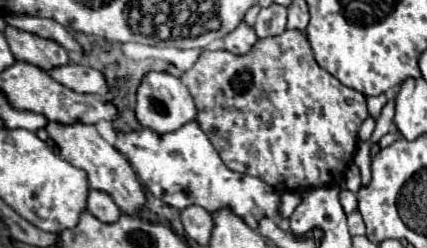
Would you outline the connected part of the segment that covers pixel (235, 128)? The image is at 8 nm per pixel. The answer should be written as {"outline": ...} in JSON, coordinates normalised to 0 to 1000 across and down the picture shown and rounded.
{"outline":[[[670,121],[660,145],[637,145],[632,161],[604,161],[604,177],[576,218],[576,226],[548,226],[529,202],[478,202],[468,218],[468,234],[459,242],[459,258],[436,282],[426,298],[426,331],[440,347],[454,419],[464,435],[464,468],[459,492],[468,500],[473,532],[492,556],[496,589],[511,597],[511,621],[520,637],[520,653],[548,685],[548,694],[571,694],[585,710],[600,710],[609,726],[618,726],[623,742],[642,750],[651,774],[674,774],[674,766],[712,766],[712,758],[749,758],[749,750],[773,750],[773,742],[796,742],[806,718],[806,685],[824,661],[824,629],[834,605],[834,573],[838,573],[838,524],[848,508],[848,492],[862,476],[862,444],[857,444],[857,387],[848,387],[843,371],[801,347],[782,306],[773,306],[763,282],[754,282],[731,218],[731,194],[721,177],[721,153],[707,129],[689,129],[689,121]]]}

